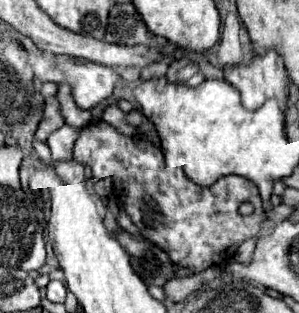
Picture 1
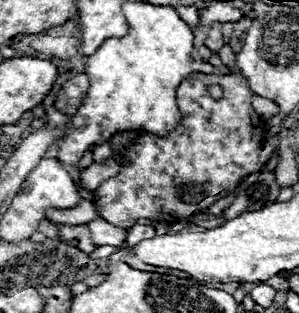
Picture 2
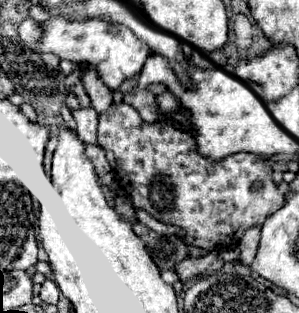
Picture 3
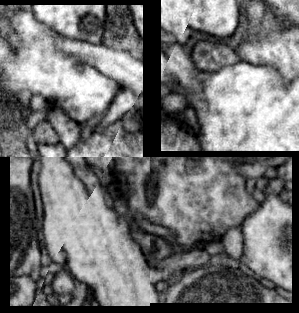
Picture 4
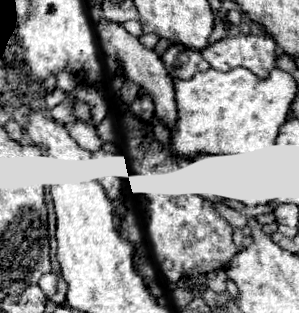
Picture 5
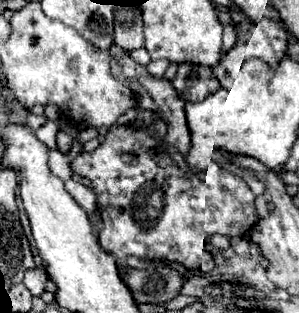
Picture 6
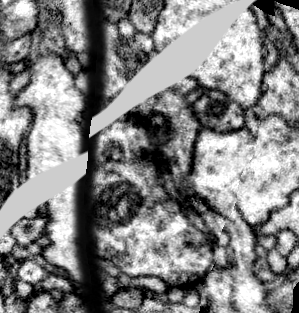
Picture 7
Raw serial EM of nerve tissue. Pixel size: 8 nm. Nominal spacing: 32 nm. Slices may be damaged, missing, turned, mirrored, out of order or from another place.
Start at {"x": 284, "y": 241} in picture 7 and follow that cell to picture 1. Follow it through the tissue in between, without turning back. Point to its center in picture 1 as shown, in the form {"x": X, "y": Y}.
{"x": 292, "y": 197}

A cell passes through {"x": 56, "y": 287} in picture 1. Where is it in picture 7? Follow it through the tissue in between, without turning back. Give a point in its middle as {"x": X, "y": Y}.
{"x": 30, "y": 272}

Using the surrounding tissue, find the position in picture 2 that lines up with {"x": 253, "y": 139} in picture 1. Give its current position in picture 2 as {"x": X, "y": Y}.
{"x": 155, "y": 37}

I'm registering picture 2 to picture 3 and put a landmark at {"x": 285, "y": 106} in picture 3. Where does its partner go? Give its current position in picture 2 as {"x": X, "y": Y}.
{"x": 132, "y": 16}

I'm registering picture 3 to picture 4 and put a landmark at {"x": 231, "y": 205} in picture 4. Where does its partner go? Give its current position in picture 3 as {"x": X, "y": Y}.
{"x": 255, "y": 201}

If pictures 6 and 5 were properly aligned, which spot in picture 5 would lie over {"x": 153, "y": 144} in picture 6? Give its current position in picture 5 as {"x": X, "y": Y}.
{"x": 136, "y": 123}

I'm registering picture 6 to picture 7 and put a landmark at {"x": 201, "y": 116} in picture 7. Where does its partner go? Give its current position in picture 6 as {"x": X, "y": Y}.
{"x": 182, "y": 92}

